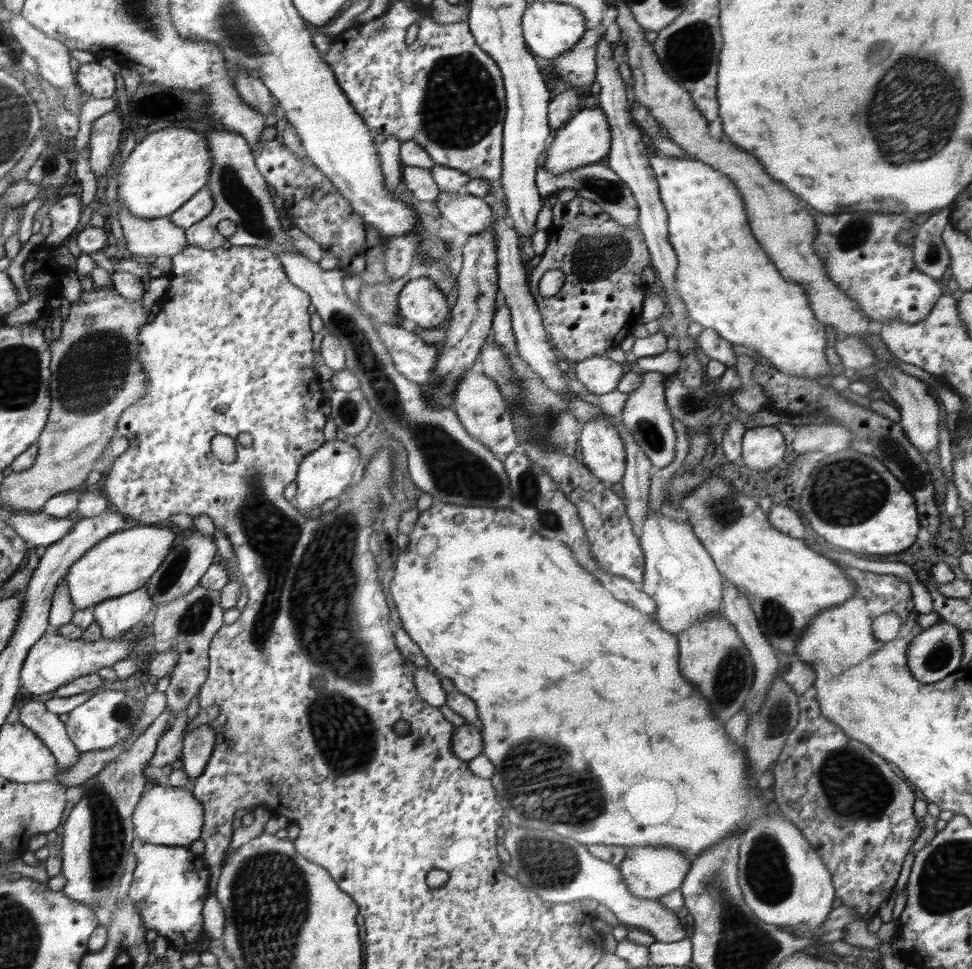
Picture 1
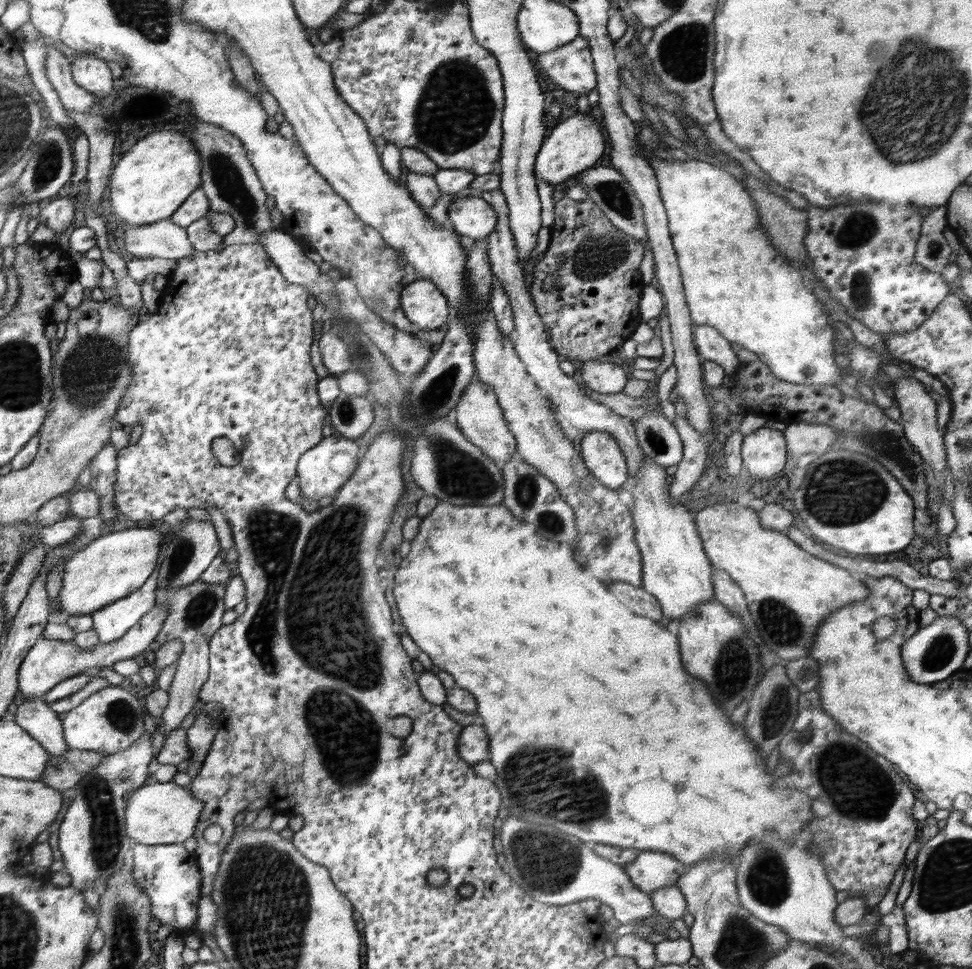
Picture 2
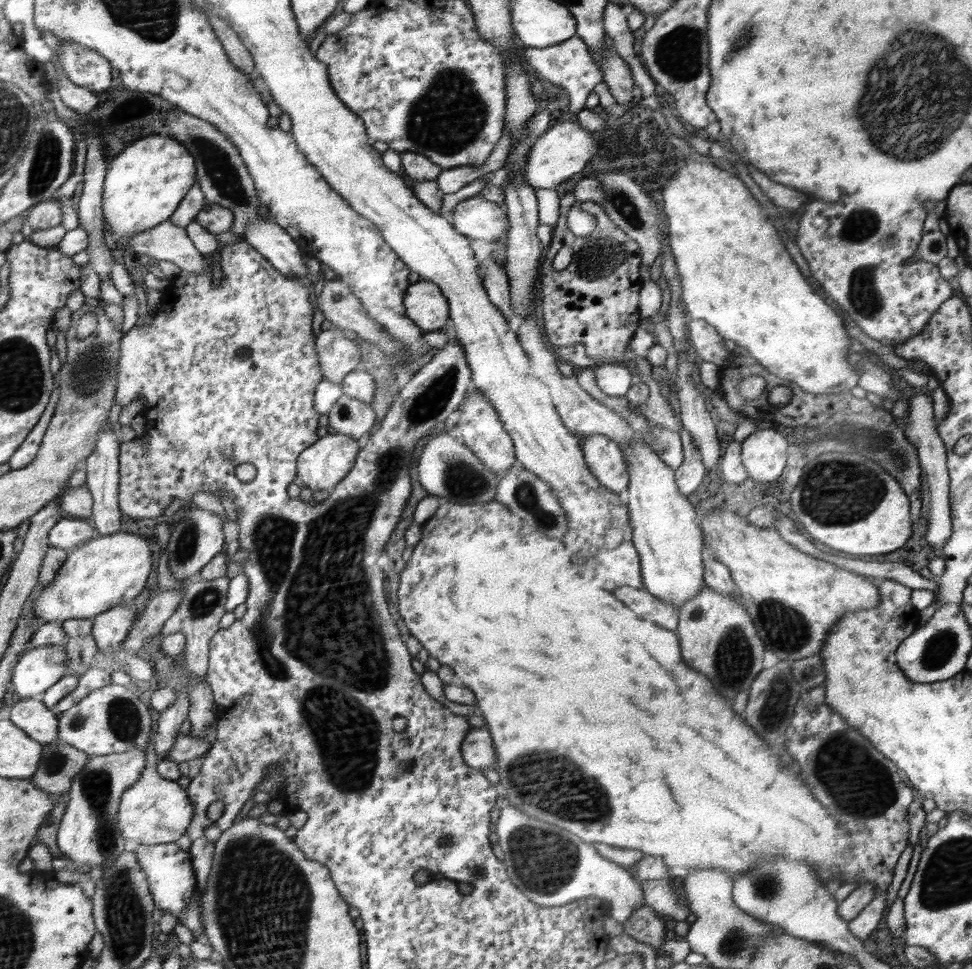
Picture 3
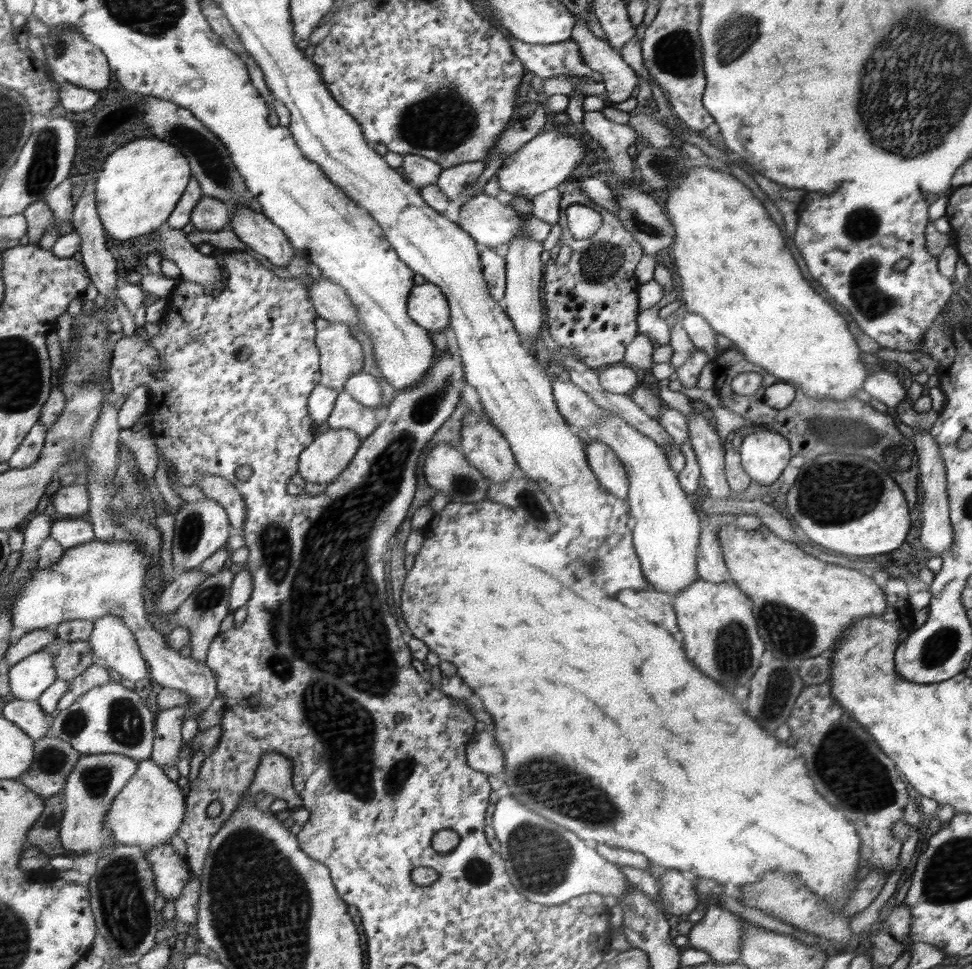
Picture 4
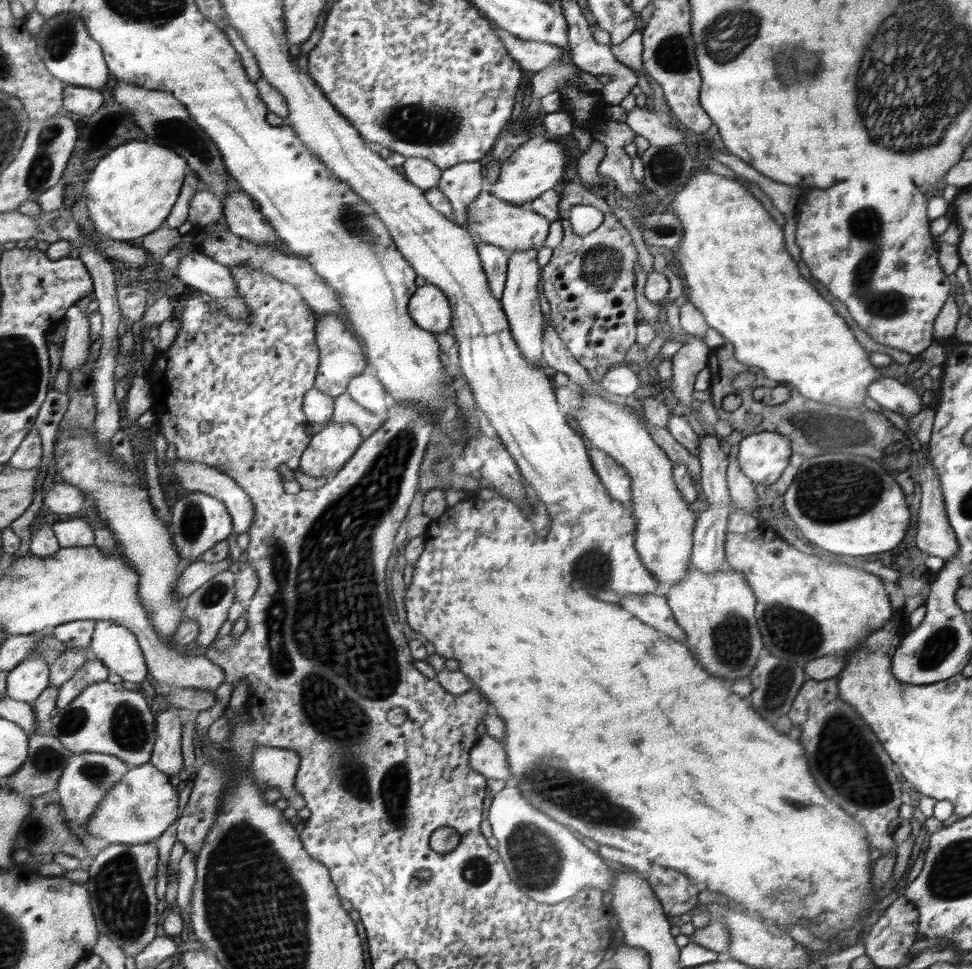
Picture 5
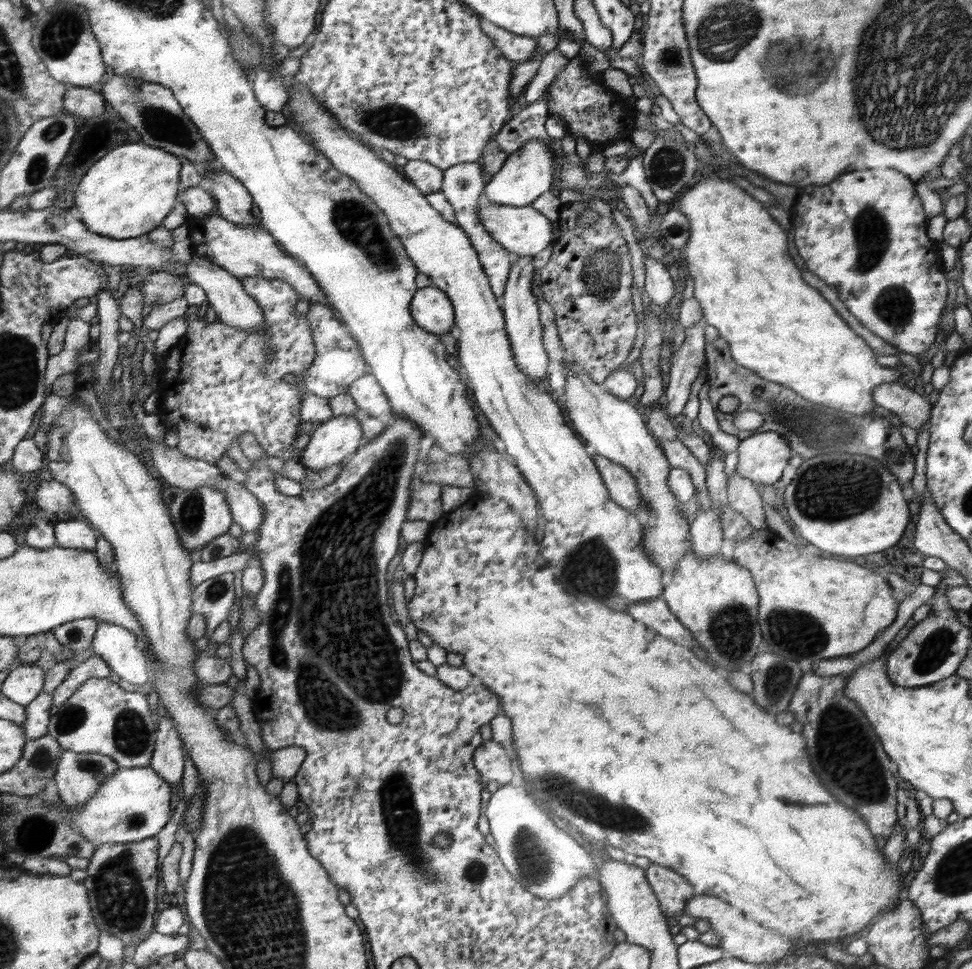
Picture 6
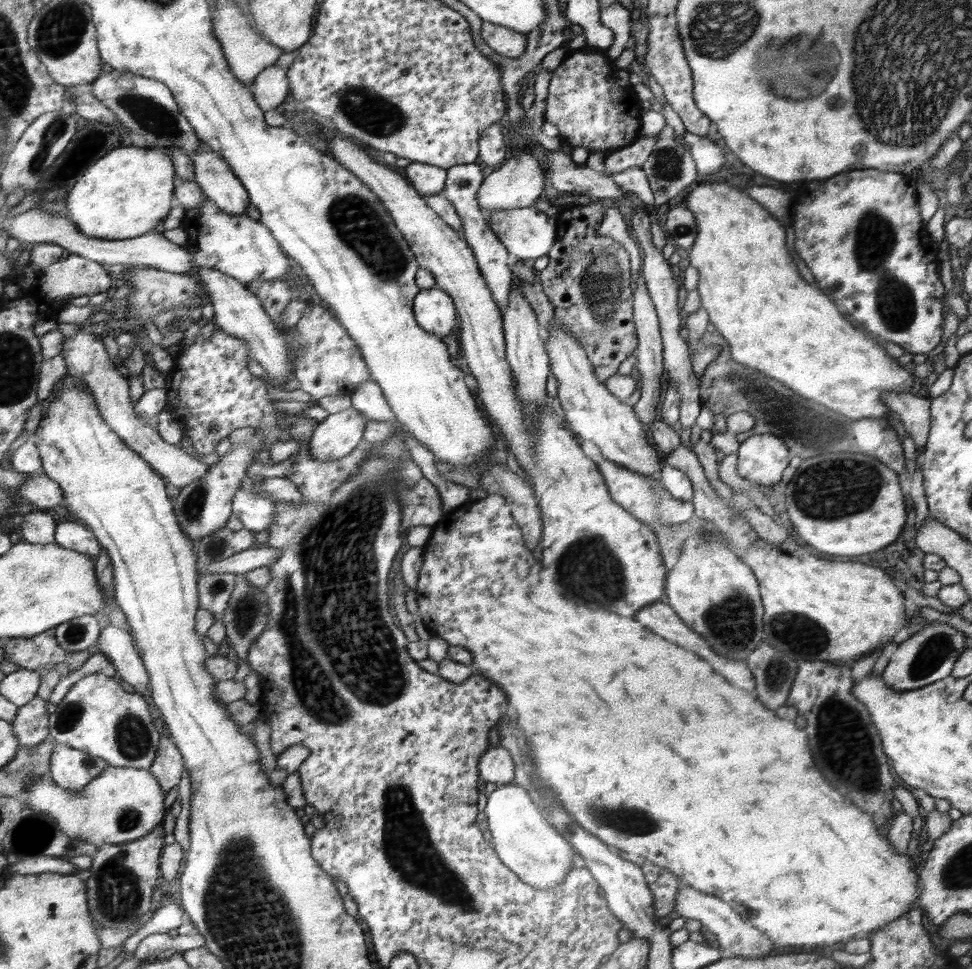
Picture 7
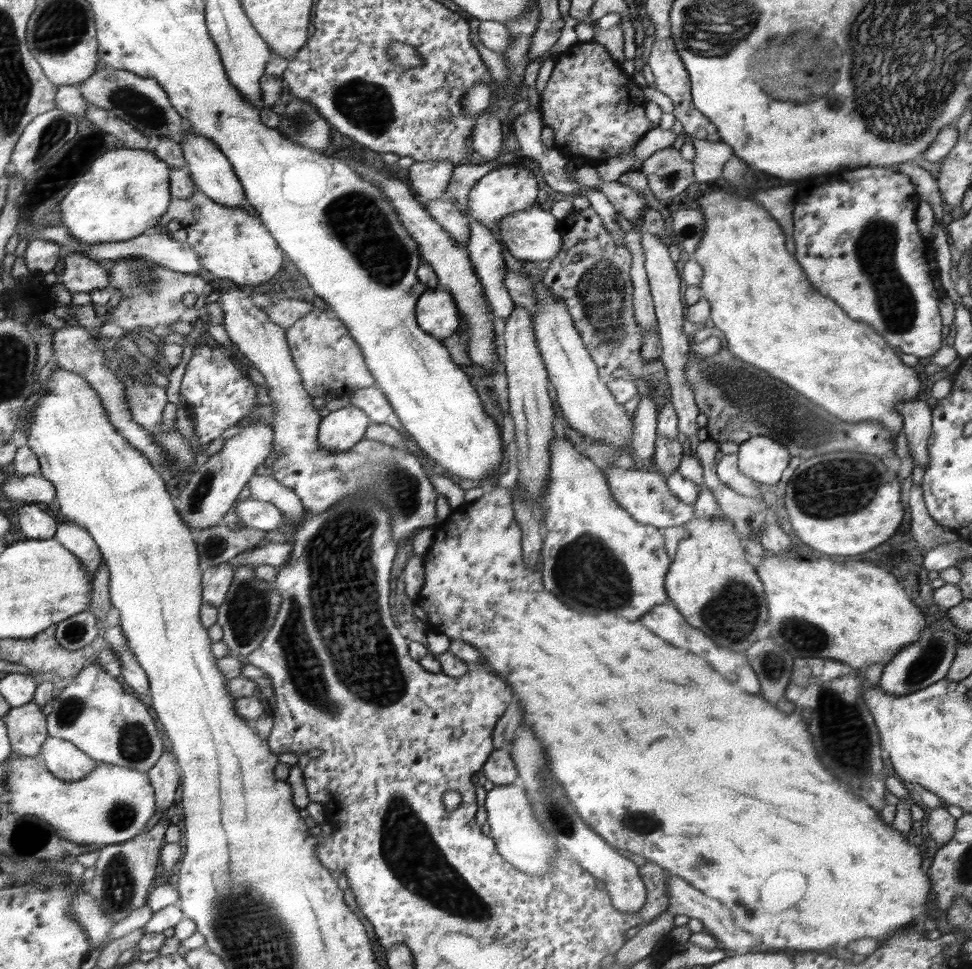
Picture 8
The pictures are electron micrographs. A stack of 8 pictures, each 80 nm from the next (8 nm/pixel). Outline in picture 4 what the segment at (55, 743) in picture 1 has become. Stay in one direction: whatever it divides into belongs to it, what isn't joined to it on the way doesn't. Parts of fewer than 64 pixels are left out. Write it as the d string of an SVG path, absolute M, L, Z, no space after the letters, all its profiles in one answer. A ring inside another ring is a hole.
M14 699L12 702L6 702L1 715L10 722L19 725L34 740L45 737L48 732L46 714L40 710L37 700Z

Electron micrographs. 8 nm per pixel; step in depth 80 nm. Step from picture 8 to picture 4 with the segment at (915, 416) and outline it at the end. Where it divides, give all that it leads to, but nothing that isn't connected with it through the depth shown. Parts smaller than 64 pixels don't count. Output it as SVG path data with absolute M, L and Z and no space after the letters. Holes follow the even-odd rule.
M878 372L871 374L862 388L890 408L891 412L903 400L906 400L906 387L902 387L898 374Z

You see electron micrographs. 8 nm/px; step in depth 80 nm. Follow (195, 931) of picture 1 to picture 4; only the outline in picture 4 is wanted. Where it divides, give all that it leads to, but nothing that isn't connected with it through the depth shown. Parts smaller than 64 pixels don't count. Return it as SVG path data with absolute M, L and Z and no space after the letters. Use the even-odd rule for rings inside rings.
M170 842L149 848L147 852L148 854L146 854L145 859L151 866L155 891L158 894L162 894L165 900L178 900L182 894L182 890L184 890L184 887L188 884L188 880L190 880L189 875L192 874L190 869L188 869L189 860L187 856L178 854L172 848Z

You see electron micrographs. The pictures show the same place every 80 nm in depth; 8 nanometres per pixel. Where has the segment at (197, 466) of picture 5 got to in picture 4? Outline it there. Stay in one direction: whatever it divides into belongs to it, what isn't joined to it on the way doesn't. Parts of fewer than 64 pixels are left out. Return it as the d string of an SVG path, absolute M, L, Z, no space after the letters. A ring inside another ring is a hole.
M201 474L197 484L205 496L223 505L234 528L243 528L246 518L244 499L236 487L218 474Z

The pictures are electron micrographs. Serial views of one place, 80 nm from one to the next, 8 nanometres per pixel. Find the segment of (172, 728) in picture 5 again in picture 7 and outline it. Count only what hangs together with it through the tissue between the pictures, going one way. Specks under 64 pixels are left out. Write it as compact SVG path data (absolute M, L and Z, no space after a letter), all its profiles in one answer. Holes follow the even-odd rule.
M169 734L161 736L162 743L159 744L158 754L149 771L159 780L164 795L170 795L180 780L182 780L182 757L175 741Z

